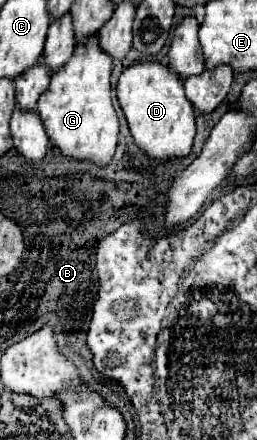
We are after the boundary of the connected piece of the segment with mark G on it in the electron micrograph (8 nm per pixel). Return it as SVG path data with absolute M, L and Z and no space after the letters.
M98 34L76 42L72 58L52 72L50 86L40 94L36 110L50 134L50 140L62 154L92 160L104 166L112 160L118 142L118 116L112 106L110 88L112 56L98 42Z

